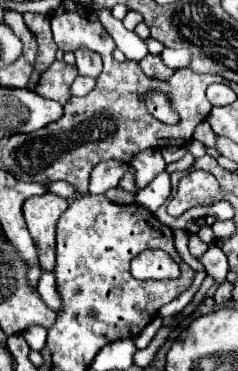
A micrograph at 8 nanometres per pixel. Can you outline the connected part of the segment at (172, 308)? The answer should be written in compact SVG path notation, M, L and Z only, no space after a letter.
M197 271L197 273L195 273L195 279L193 279L193 283L191 283L191 287L189 287L187 291L183 291L175 301L171 301L169 305L165 305L165 307L159 311L159 317L167 319L167 317L171 317L171 315L181 313L181 311L193 301L193 297L195 297L195 293L199 291L203 279L205 279L205 273L203 273L203 271Z

